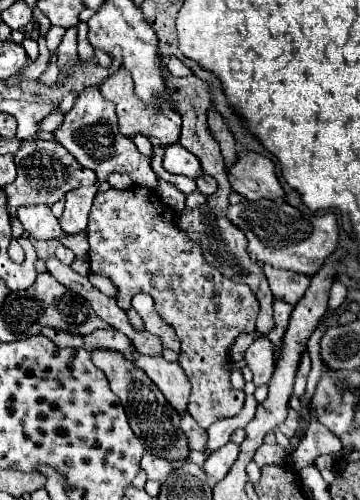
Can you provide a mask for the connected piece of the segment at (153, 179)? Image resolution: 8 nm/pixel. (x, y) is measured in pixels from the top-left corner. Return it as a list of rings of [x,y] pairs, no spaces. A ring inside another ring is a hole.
[[[87,87],[79,93],[73,109],[63,115],[63,123],[53,131],[55,141],[61,143],[83,167],[93,169],[99,177],[99,183],[107,181],[111,173],[125,173],[131,177],[133,185],[147,187],[149,191],[157,189],[157,175],[151,167],[151,159],[141,155],[135,143],[117,133],[117,117],[111,101],[105,101],[97,87]]]

